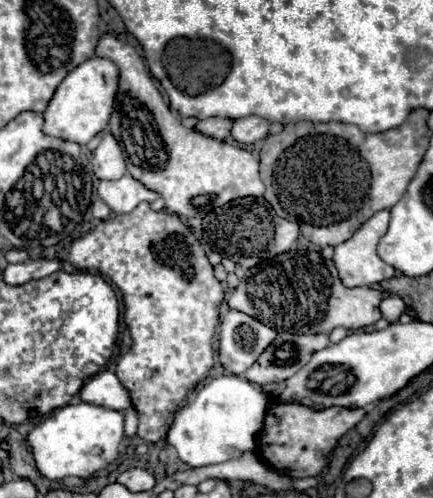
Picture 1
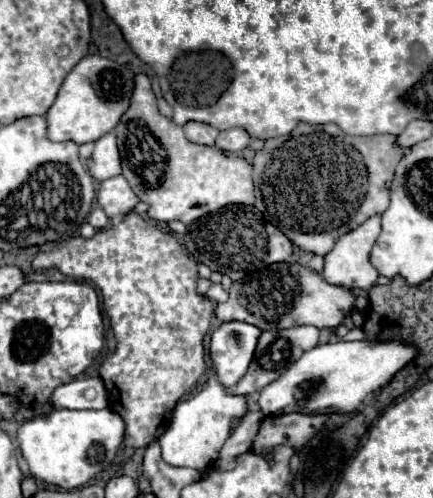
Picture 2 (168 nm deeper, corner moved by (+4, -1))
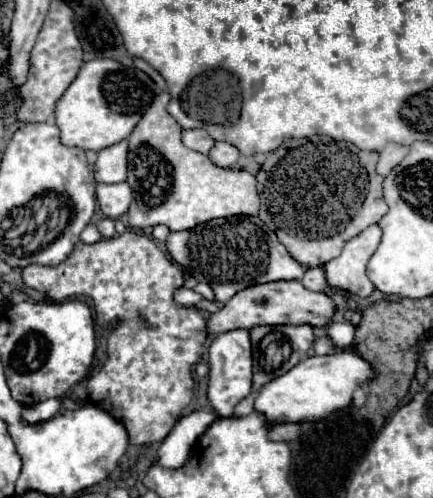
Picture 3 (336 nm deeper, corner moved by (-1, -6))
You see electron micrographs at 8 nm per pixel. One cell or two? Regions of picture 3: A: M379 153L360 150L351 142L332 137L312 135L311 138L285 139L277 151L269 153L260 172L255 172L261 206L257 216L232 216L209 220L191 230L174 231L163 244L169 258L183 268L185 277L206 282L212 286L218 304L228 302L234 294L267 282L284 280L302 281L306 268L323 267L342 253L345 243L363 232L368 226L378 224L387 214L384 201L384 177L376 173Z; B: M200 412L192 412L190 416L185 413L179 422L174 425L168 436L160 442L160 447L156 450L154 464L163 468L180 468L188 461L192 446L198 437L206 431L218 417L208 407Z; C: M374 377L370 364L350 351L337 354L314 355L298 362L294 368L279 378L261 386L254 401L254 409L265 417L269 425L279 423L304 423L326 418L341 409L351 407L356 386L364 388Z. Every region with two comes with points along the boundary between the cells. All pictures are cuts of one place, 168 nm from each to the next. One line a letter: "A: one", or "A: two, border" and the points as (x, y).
A: two, border (258, 216), (275, 234), (285, 249), (305, 268)
B: one
C: one

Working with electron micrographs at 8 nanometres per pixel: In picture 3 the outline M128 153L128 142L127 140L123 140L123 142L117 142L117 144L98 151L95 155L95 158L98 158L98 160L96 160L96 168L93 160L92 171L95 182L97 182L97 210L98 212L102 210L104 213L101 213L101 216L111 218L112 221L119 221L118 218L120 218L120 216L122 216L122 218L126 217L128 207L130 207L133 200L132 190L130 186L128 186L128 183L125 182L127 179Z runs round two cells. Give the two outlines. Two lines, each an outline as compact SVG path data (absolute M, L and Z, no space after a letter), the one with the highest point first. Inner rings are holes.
M127 140L117 142L117 144L108 146L108 148L103 148L98 151L95 155L95 158L98 158L98 160L96 160L96 168L94 165L94 160L92 166L95 182L106 184L125 182L127 179L128 153L129 145Z
M120 182L114 184L97 183L96 198L98 212L102 210L101 216L119 221L118 218L126 217L128 207L133 200L132 190L128 183Z

